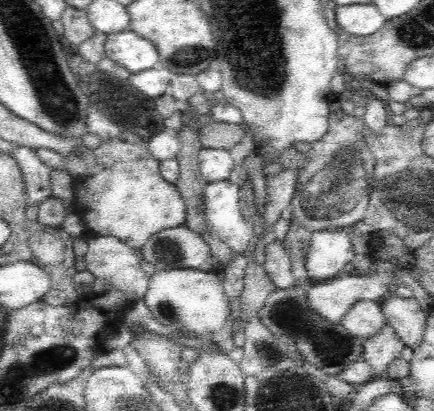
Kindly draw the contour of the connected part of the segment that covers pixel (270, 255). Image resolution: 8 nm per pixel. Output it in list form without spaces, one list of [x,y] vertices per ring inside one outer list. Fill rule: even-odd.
[[[277,240],[269,244],[265,250],[263,268],[273,285],[279,289],[289,289],[295,286],[295,276],[291,272],[291,260],[285,252],[282,243]]]

